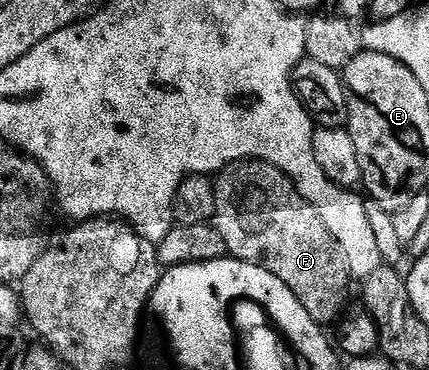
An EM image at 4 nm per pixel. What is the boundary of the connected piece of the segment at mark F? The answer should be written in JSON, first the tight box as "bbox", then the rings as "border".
{"bbox":[211,158,351,324],"border":[[[250,158],[233,162],[220,171],[216,175],[213,191],[215,208],[211,225],[223,236],[228,257],[237,258],[240,262],[250,262],[259,268],[267,268],[271,276],[279,276],[279,280],[283,280],[283,284],[287,284],[287,288],[295,292],[299,304],[307,308],[307,316],[311,316],[311,320],[322,324],[333,321],[336,323],[342,317],[346,309],[345,301],[349,298],[349,282],[351,283],[349,265],[335,236],[327,232],[327,224],[323,224],[323,216],[315,212],[309,199],[299,193],[293,181],[269,162]]]}

